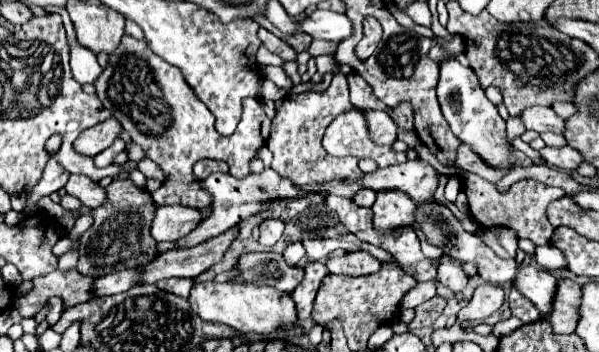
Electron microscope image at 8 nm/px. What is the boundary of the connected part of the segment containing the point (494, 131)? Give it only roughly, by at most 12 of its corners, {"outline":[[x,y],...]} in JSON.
{"outline":[[439,38],[437,98],[453,134],[491,166],[513,168],[505,120],[463,38]]}

